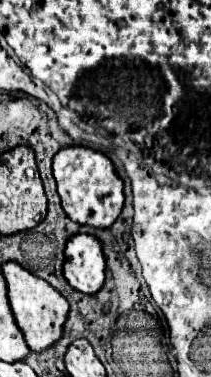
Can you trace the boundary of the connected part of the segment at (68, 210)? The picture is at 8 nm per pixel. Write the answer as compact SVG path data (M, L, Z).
M67 146L53 156L53 176L65 214L77 222L95 228L109 228L123 208L123 180L117 176L113 162L87 146Z

